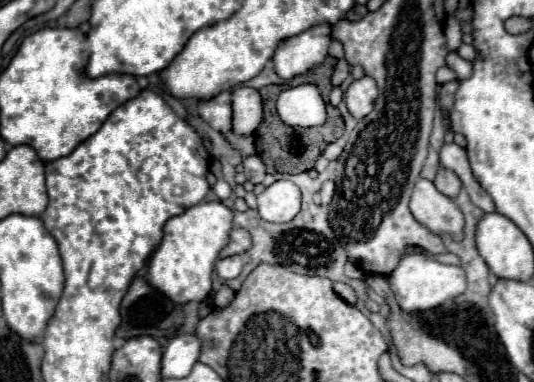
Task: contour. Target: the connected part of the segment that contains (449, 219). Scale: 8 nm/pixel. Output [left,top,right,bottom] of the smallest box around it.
[410,178,464,240]

